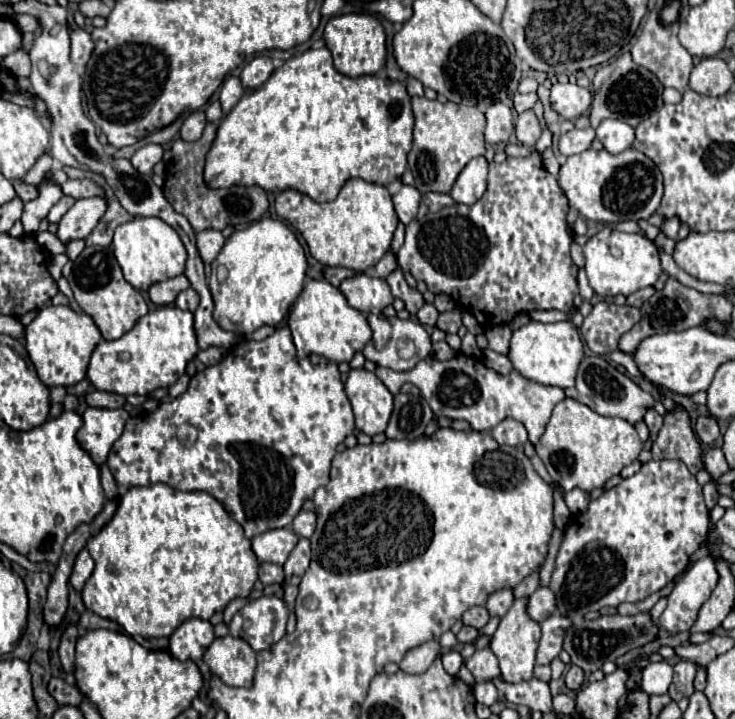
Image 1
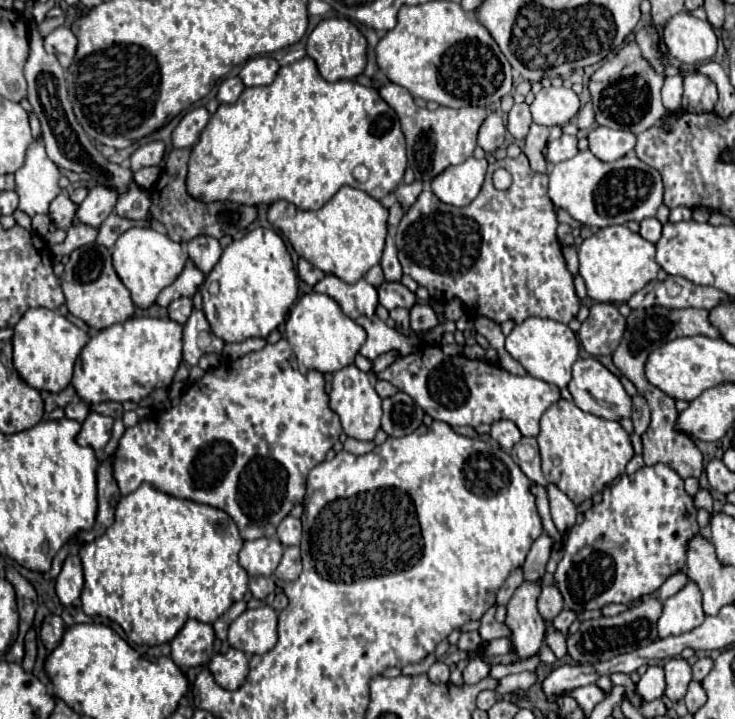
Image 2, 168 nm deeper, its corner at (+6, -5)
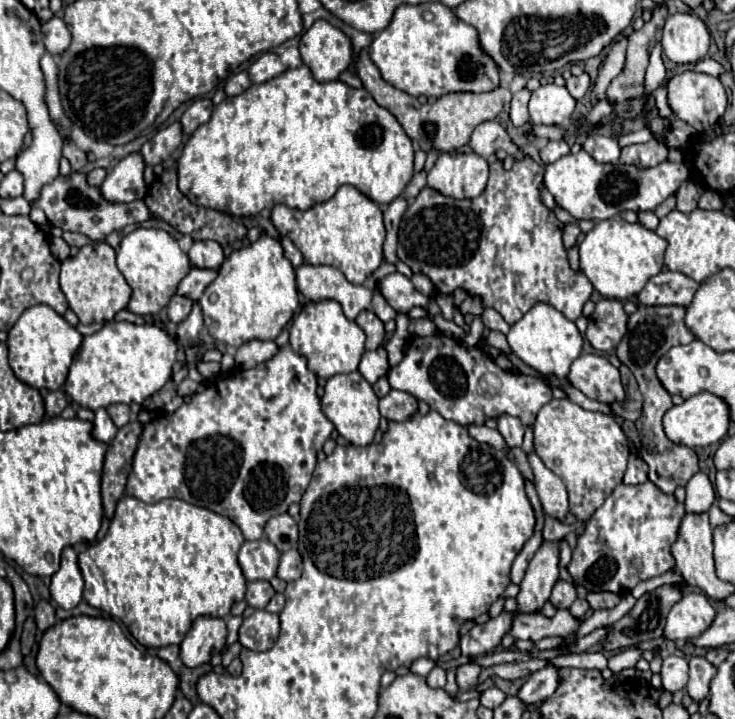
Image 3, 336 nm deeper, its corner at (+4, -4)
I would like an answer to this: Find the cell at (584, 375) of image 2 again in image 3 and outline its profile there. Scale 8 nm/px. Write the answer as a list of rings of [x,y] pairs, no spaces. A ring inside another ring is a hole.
[[[581,354],[573,364],[567,380],[579,388],[587,398],[599,402],[623,402],[625,390],[619,378],[619,370],[603,356]]]

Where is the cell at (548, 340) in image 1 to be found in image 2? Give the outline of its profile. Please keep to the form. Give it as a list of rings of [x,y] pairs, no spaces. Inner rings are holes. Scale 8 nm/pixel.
[[[529,317],[521,325],[515,325],[507,335],[505,349],[529,371],[531,377],[553,383],[557,387],[567,387],[567,383],[571,381],[571,367],[579,357],[577,335],[567,325],[541,317]]]

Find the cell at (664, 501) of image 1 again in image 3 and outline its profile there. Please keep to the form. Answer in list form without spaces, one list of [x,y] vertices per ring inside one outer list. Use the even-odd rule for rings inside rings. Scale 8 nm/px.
[[[651,480],[645,484],[629,486],[619,484],[589,518],[585,532],[577,538],[569,574],[575,586],[587,592],[631,592],[639,582],[655,578],[675,568],[671,546],[679,536],[681,522],[687,510],[675,500],[673,494],[665,494]]]

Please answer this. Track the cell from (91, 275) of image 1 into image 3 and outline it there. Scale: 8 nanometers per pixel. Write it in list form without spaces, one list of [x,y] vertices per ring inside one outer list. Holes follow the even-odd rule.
[[[95,242],[79,248],[77,256],[61,264],[61,290],[67,296],[69,308],[79,316],[79,322],[111,322],[117,312],[125,310],[131,300],[131,288],[115,264],[115,250],[105,242]]]

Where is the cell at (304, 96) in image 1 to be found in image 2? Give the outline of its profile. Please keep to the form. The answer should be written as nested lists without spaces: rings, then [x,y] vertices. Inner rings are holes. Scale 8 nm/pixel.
[[[303,57],[303,59],[299,59],[299,61],[291,63],[291,65],[281,67],[279,73],[277,73],[277,77],[275,77],[275,81],[271,85],[265,85],[265,87],[247,87],[233,105],[219,105],[219,109],[209,119],[207,127],[201,131],[201,137],[195,143],[193,151],[191,151],[191,157],[189,157],[189,173],[187,173],[187,189],[189,189],[189,195],[191,197],[197,197],[197,201],[205,201],[205,203],[211,203],[211,201],[233,201],[233,203],[239,203],[239,205],[253,205],[255,207],[259,203],[271,205],[271,203],[283,199],[287,203],[293,203],[297,209],[311,211],[311,209],[321,209],[343,185],[357,187],[357,189],[369,193],[373,199],[379,201],[379,199],[383,199],[385,195],[393,193],[399,187],[399,183],[403,181],[405,167],[407,167],[405,137],[403,137],[399,119],[397,119],[395,111],[379,97],[377,89],[363,87],[363,85],[359,85],[355,81],[335,81],[335,83],[329,83],[329,81],[325,81],[319,75],[315,61],[309,59],[309,57]],[[357,165],[365,165],[369,169],[369,179],[365,183],[357,183],[353,179],[353,169]]]

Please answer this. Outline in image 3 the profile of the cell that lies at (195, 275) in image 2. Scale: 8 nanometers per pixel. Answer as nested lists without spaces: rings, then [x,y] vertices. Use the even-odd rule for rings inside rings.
[[[191,268],[191,272],[179,282],[177,294],[187,296],[191,300],[199,300],[203,290],[215,280],[217,270],[203,270],[203,268]]]

